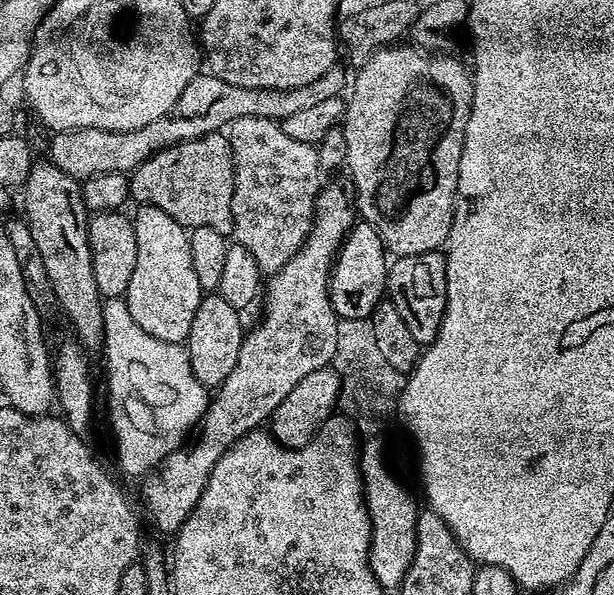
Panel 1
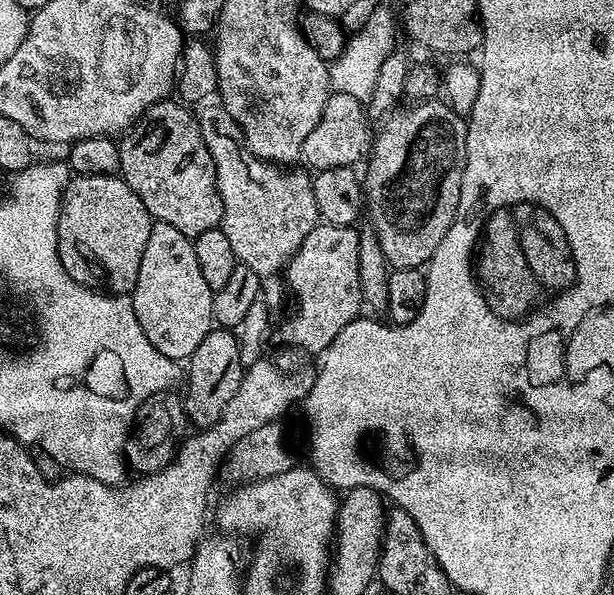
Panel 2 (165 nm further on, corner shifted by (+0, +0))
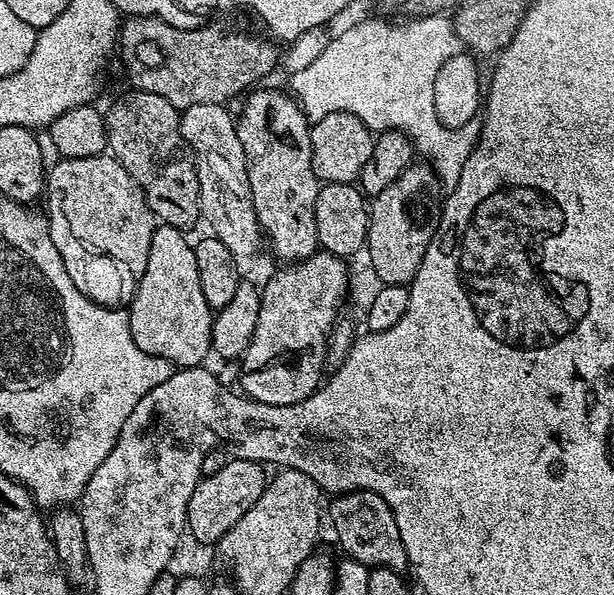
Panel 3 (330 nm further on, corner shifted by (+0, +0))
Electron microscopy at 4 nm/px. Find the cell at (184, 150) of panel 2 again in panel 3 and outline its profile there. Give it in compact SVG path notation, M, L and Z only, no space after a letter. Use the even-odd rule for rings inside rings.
M128 90L125 96L118 97L109 108L106 108L104 121L108 131L108 152L132 175L134 182L138 182L157 221L181 230L188 230L195 220L199 221L201 215L196 159L192 156L192 149L182 138L180 112L174 105L158 94Z

